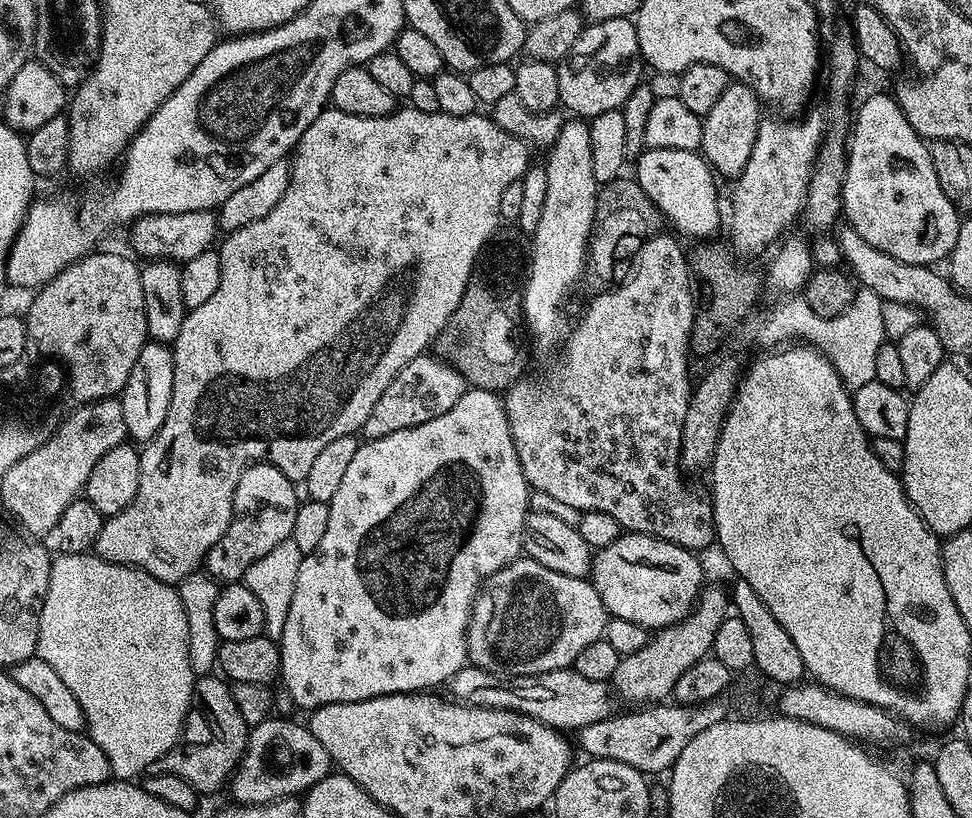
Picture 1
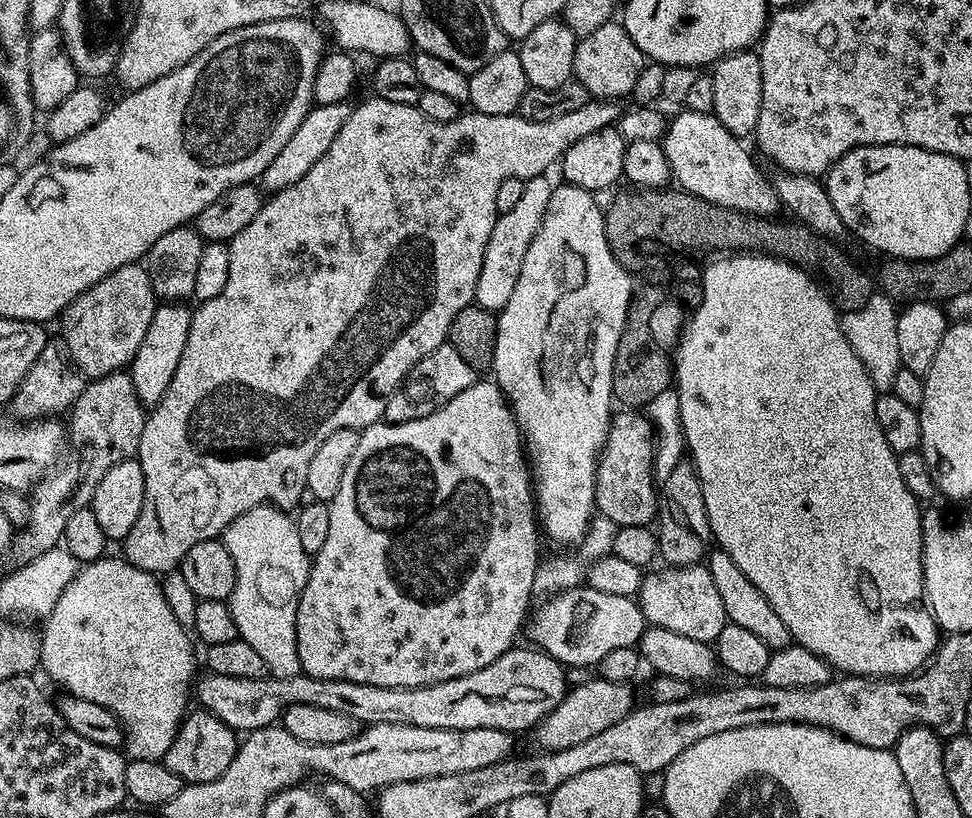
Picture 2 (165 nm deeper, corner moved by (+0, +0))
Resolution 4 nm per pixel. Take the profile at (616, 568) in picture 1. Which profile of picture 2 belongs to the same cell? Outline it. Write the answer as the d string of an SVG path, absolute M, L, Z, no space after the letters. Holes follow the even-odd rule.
M698 563L690 568L664 566L661 569L661 572L649 571L640 584L638 603L645 621L657 628L674 630L674 634L686 634L686 638L698 638L703 644L715 642L718 634L722 634L726 617L708 567Z

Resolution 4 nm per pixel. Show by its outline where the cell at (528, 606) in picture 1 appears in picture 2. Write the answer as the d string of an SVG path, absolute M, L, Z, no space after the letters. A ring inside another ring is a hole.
M577 586L545 599L541 608L531 613L526 636L541 652L547 652L560 664L572 668L599 665L606 654L623 648L636 648L646 627L639 603L631 596L602 594L587 586Z

